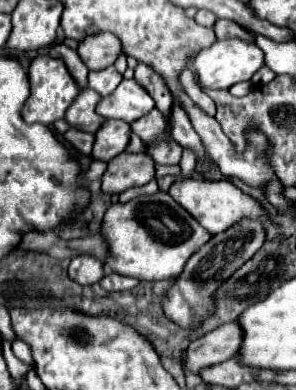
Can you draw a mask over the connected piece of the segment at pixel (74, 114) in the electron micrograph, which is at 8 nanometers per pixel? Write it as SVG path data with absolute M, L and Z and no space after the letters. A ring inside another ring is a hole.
M88 87L76 97L76 101L70 105L70 109L66 111L66 121L70 123L70 127L80 129L80 131L88 131L94 133L102 127L102 123L106 121L104 117L98 117L96 113L96 105L102 97L94 91L90 91Z

